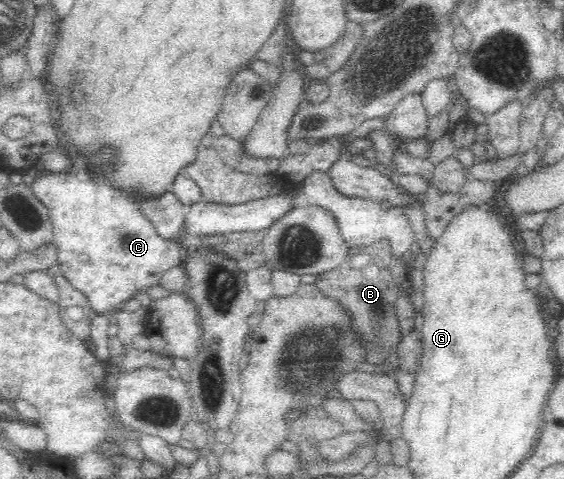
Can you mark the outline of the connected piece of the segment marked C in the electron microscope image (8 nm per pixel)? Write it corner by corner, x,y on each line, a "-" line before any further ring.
40,170
31,187
33,193
49,210
54,233
53,242
62,253
58,257
60,273
75,286
75,289
82,291
89,298
95,313
120,309
137,293
157,285
166,271
184,265
183,240
168,240
161,237
140,207
111,185
95,183
78,171
52,173

